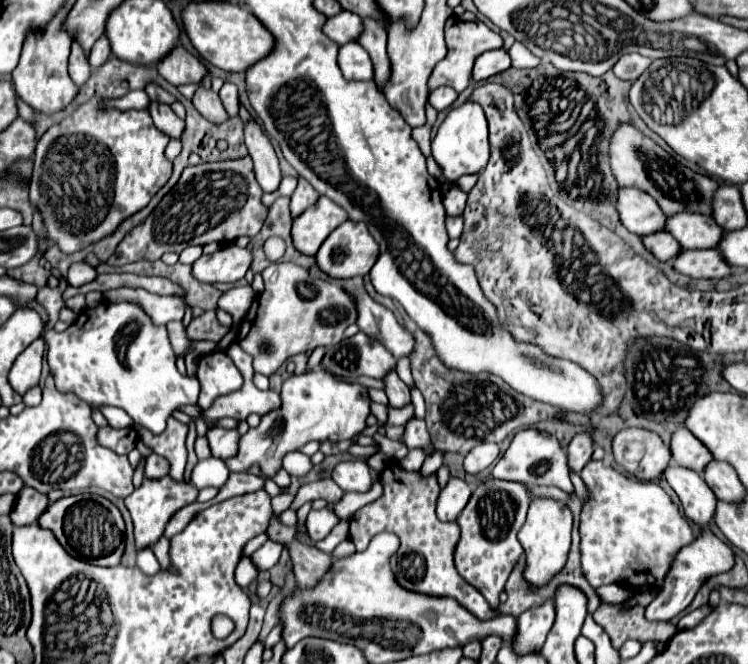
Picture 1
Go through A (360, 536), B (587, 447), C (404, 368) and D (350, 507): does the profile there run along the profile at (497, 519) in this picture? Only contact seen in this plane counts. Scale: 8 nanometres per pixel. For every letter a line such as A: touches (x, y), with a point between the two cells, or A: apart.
A: touches (462, 576)
B: apart
C: apart
D: apart

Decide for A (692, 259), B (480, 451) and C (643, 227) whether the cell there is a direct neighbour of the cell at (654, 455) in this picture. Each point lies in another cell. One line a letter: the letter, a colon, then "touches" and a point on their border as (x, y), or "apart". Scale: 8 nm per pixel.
A: apart
B: apart
C: apart

